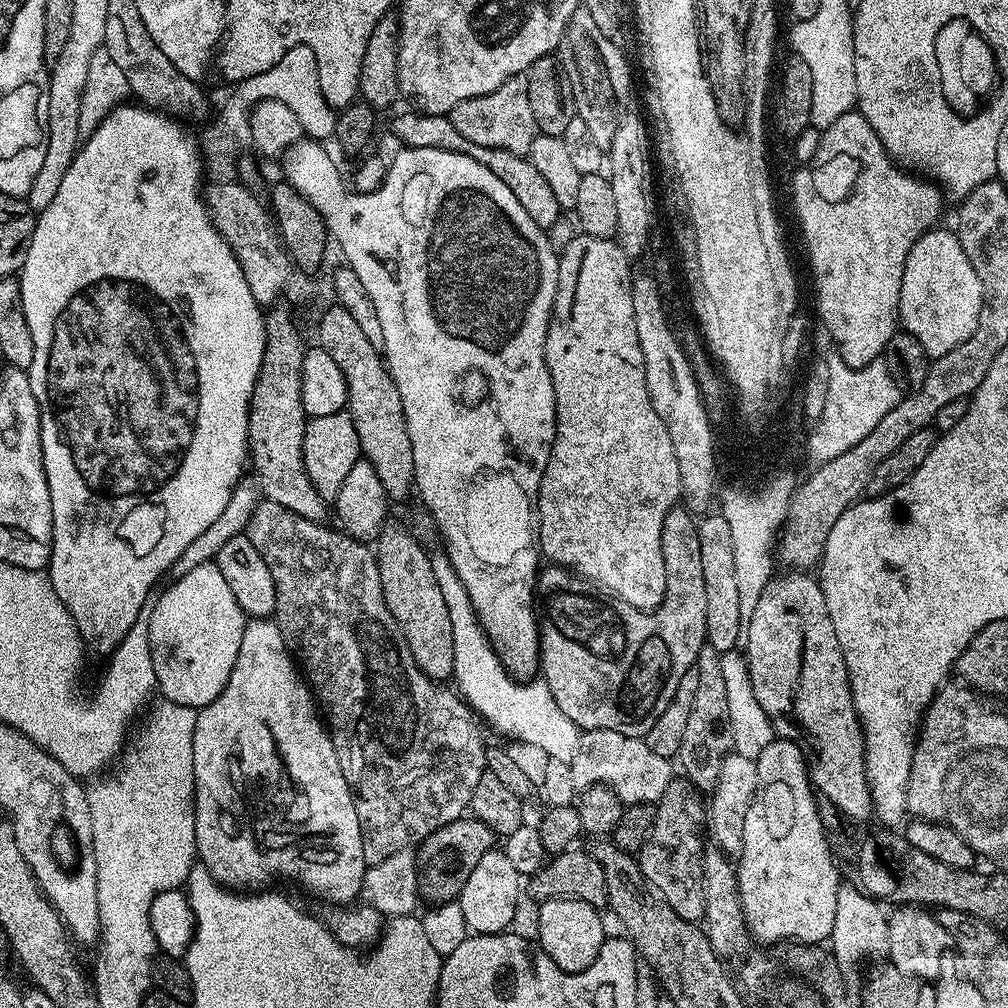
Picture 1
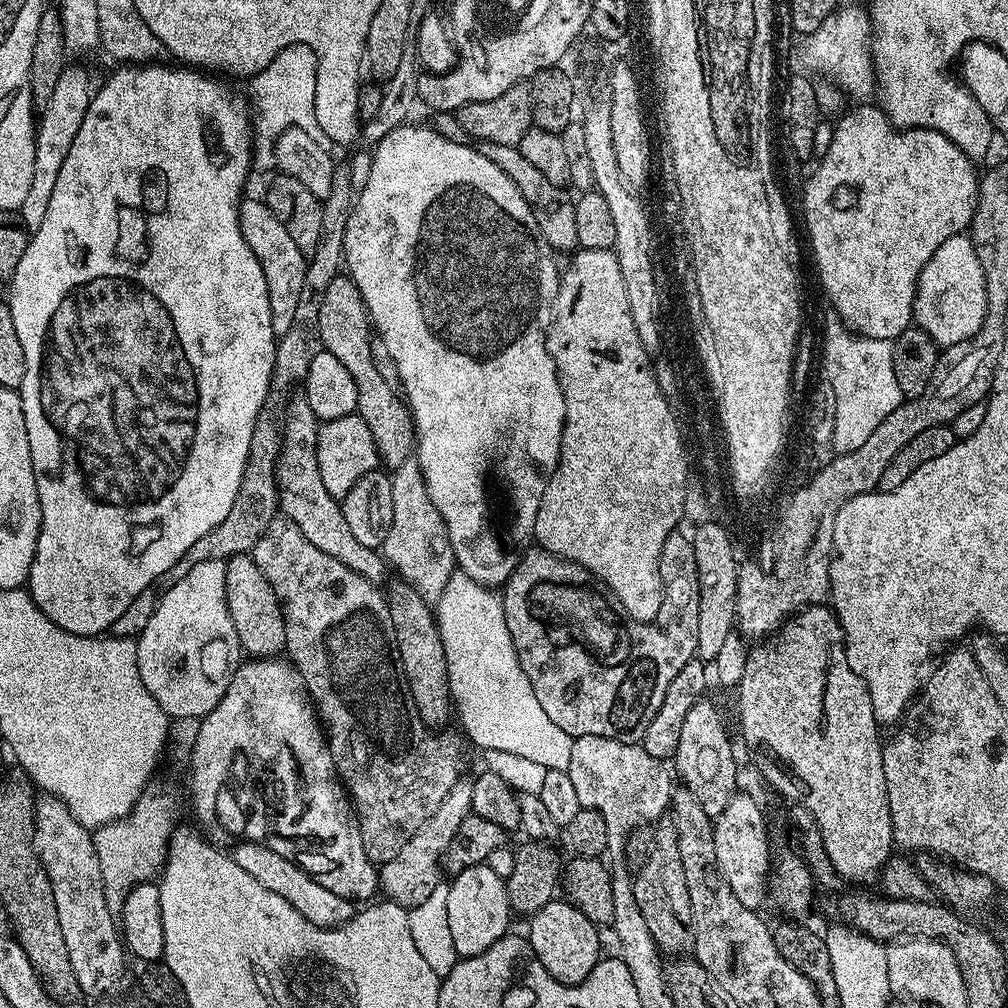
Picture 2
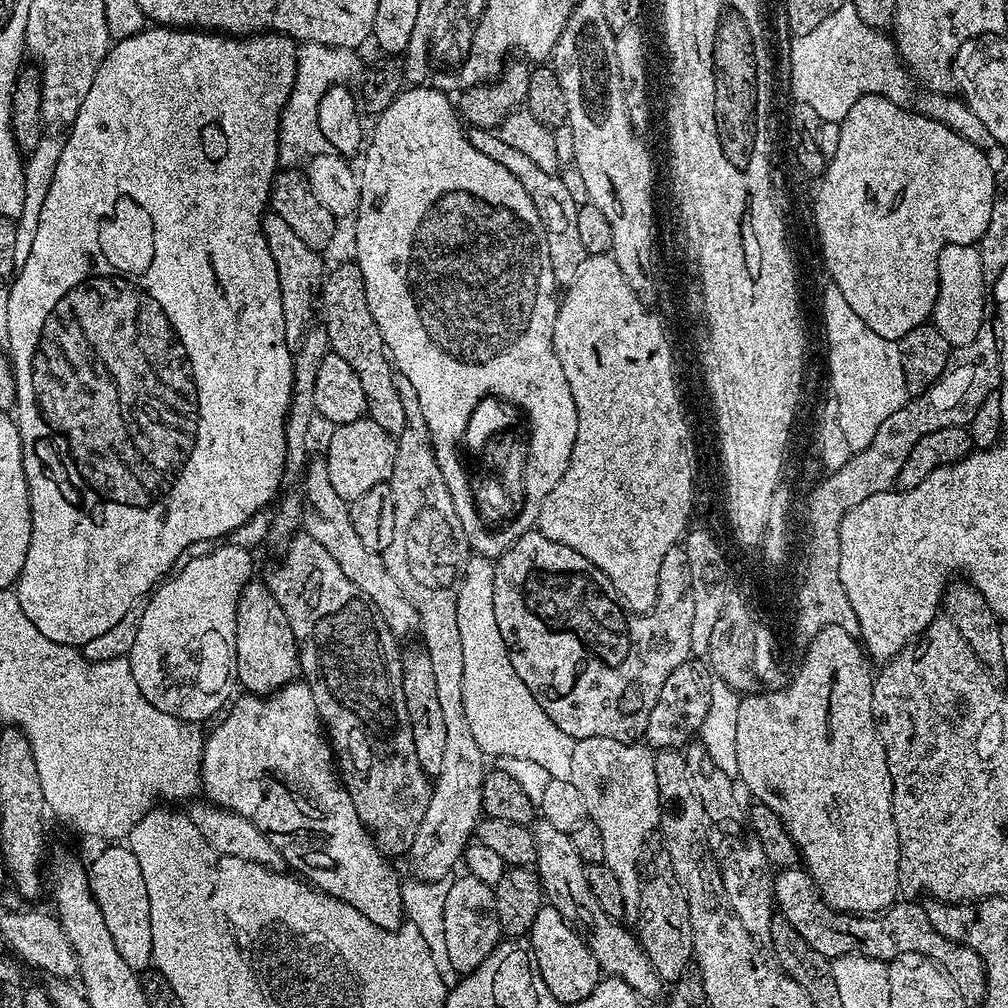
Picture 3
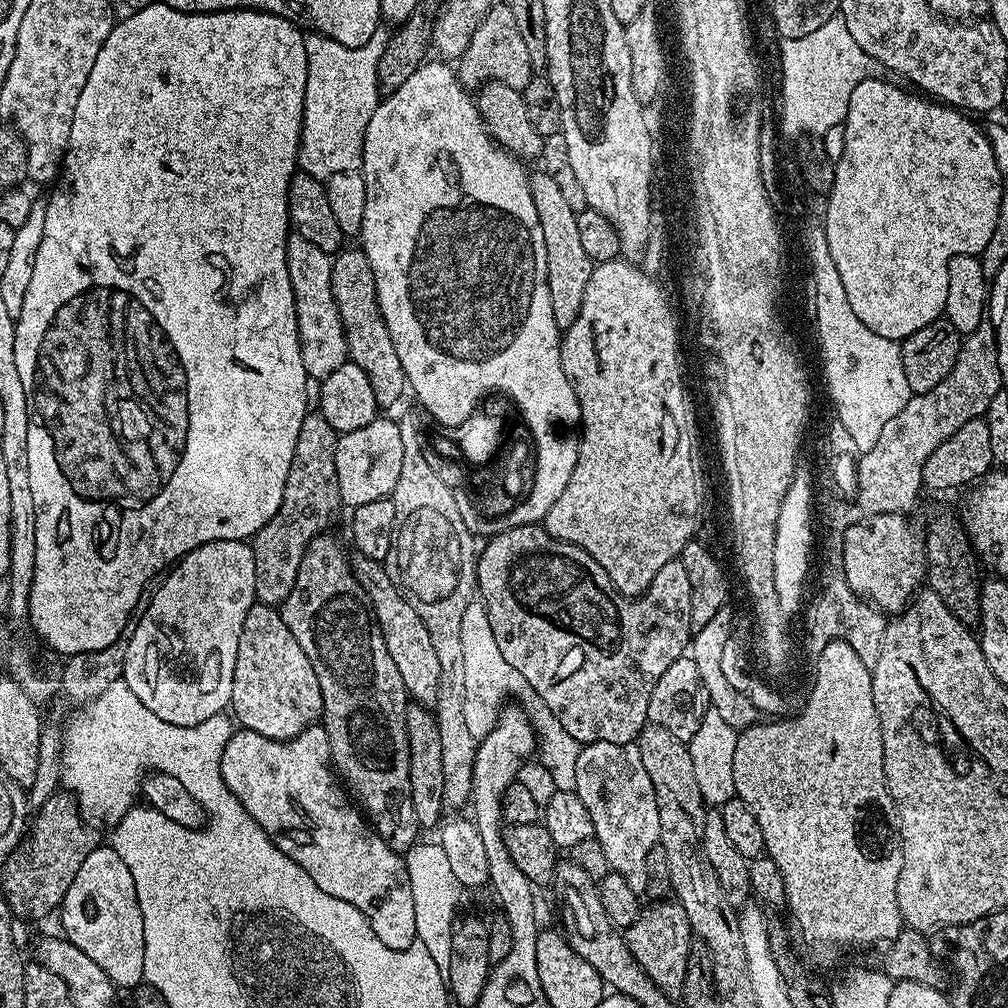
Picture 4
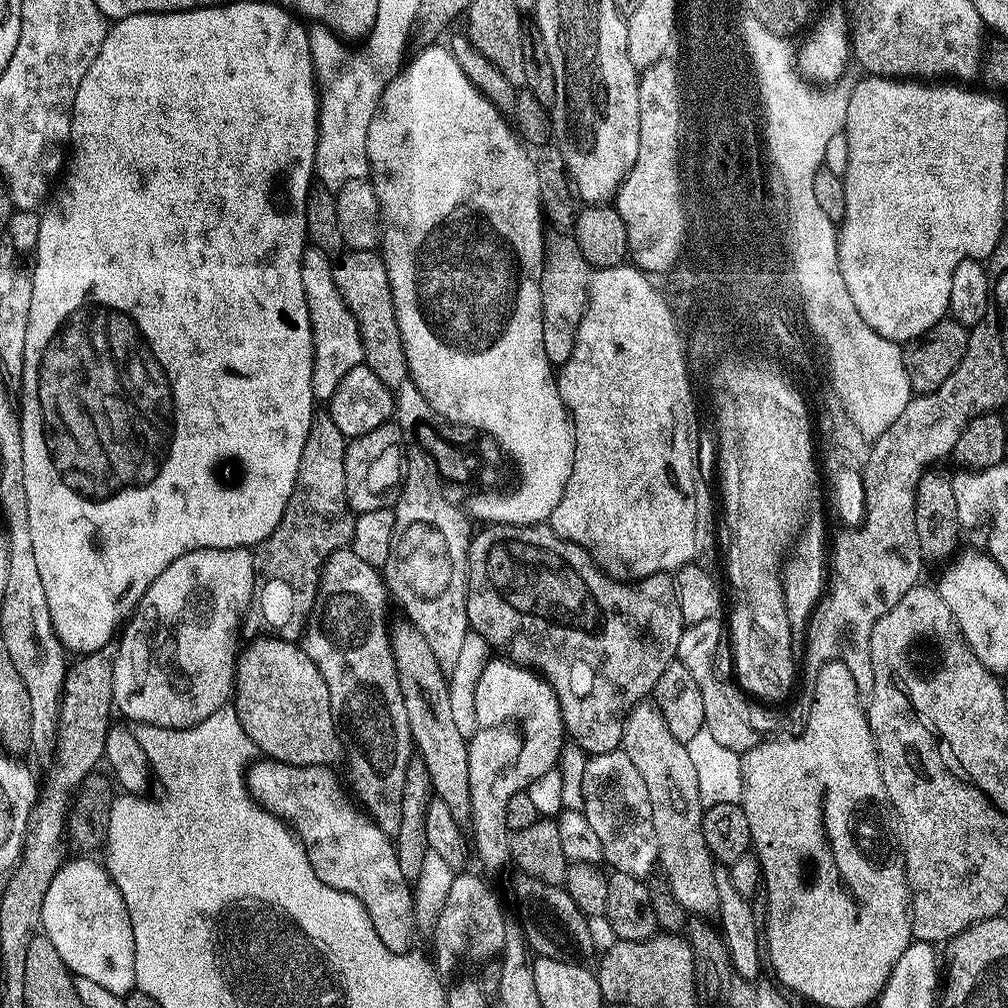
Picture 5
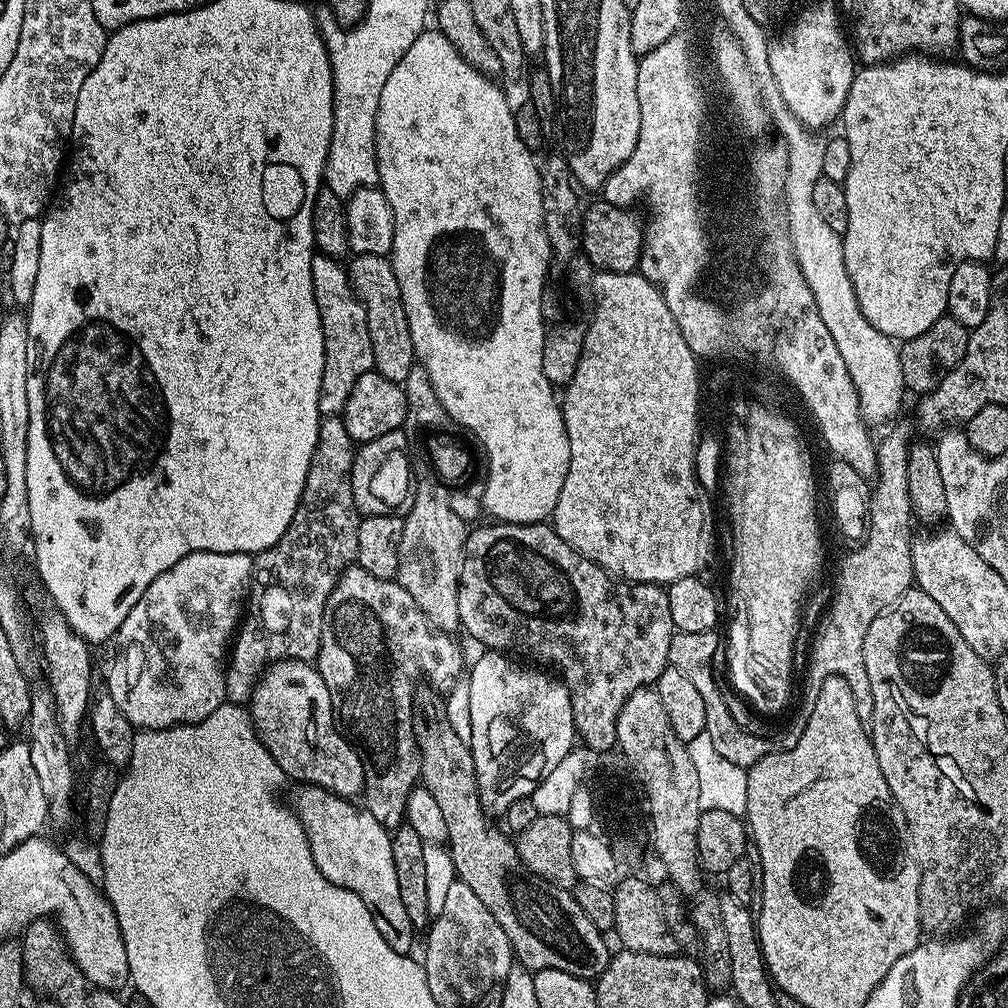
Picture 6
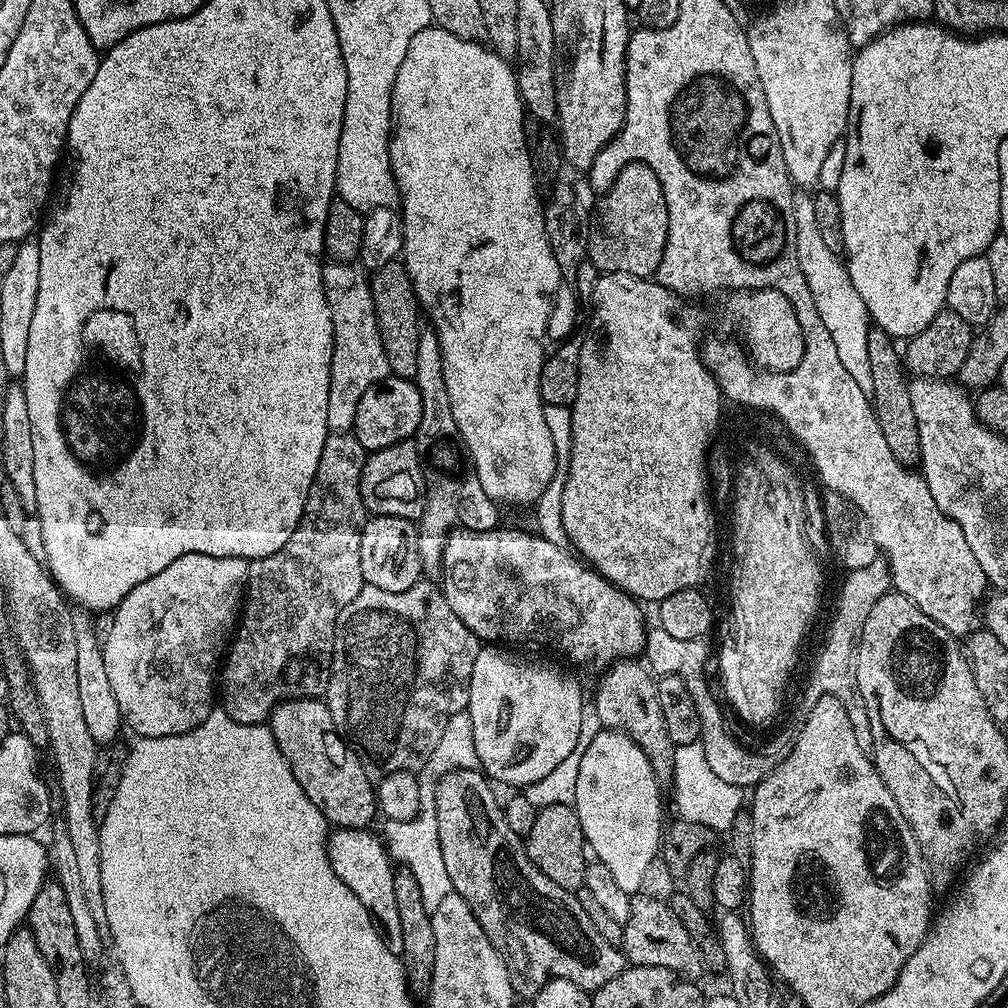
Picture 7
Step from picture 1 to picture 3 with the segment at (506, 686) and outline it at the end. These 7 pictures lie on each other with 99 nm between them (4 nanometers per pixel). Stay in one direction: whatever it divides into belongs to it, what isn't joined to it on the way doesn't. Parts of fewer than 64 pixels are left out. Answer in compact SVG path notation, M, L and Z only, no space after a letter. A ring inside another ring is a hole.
M471 555L465 561L459 584L456 610L462 640L462 699L470 731L486 756L527 758L545 767L554 780L570 780L576 741L558 726L554 726L554 730L571 742L570 746L516 746L516 736L520 736L520 732L536 732L536 728L540 728L540 724L548 724L550 718L544 720L545 716L540 716L542 706L536 708L538 702L534 694L530 694L530 690L526 690L526 682L514 674L506 642L502 642L502 634L498 634L498 622L494 622L494 568L495 563L489 557Z

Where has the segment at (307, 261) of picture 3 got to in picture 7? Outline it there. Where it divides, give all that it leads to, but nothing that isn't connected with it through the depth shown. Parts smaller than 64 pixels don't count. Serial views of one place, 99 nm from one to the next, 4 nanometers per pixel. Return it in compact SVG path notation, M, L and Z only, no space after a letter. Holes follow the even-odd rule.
M328 262L322 270L322 282L334 326L326 422L332 432L352 432L354 414L358 410L358 402L362 402L362 394L366 394L370 386L384 381L390 374L390 362L386 358L386 346L382 346L372 285L365 269L356 264Z

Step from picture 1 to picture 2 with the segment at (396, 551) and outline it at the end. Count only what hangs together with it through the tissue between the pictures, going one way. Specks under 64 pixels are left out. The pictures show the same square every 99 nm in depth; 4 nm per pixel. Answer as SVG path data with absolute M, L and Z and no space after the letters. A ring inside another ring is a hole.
M395 582L386 588L390 622L394 622L396 649L400 655L400 665L408 679L408 685L414 698L414 706L422 722L433 730L440 730L454 712L448 691L448 667L444 643L436 626L433 609L429 601L418 594L410 584Z

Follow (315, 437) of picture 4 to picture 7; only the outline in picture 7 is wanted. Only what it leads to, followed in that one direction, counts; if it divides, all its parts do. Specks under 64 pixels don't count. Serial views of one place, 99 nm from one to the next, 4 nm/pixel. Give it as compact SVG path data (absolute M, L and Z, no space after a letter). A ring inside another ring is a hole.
M332 432L328 435L326 446L322 446L322 458L318 458L318 470L314 474L312 485L308 491L304 513L294 530L294 534L290 534L290 542L286 542L286 546L282 546L282 550L249 563L246 599L242 605L242 615L239 617L238 627L234 632L234 639L223 657L222 675L218 680L218 696L221 701L224 699L224 704L222 704L223 711L228 712L230 718L234 718L234 722L262 724L271 717L276 705L285 700L291 698L320 698L325 695L328 687L327 675L330 671L332 635L336 629L336 619L347 604L354 602L354 598L358 596L365 586L362 578L362 554L360 553L362 530L366 519L366 509L362 502L362 490L360 489L360 479L362 478L365 459L366 453L362 442L358 442L358 438L352 432Z

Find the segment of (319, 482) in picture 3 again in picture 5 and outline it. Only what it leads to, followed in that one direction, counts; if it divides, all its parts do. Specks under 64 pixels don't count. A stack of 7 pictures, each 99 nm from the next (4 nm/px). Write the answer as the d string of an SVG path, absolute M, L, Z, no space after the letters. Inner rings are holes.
M407 618L393 623L390 628L394 666L398 670L398 686L402 686L402 702L406 702L406 722L410 722L410 734L415 751L430 770L430 780L435 799L446 802L458 818L472 811L470 806L470 762L465 729L454 722L454 710L450 710L449 677L444 676L438 661L430 650L422 631Z

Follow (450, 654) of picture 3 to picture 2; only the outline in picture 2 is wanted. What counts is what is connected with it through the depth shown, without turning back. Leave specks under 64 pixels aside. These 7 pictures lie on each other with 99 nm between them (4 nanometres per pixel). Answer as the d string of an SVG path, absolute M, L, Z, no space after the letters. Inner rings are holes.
M415 458L402 462L402 466L391 473L391 478L394 518L390 522L390 534L386 534L382 545L382 555L391 567L392 564L396 567L396 572L400 575L397 577L403 583L418 590L424 600L435 602L446 588L452 572L458 568L446 522L442 514L438 514L438 506L434 506L426 490L420 463ZM459 780L455 786L451 788L450 794L443 800L438 810L419 827L419 830L414 834L402 850L398 852L397 857L392 858L390 862L381 865L378 870L378 884L382 892L389 901L395 904L402 905L407 908L418 906L421 902L426 902L426 899L441 885L440 868L442 872L442 863L444 855L452 843L455 843L458 830L461 828L462 822L472 812L472 783L468 780Z

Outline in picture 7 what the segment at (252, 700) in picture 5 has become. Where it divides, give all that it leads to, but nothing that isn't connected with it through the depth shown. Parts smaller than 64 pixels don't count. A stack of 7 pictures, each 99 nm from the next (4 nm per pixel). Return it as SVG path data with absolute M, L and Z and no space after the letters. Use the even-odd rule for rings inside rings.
M291 698L277 704L270 717L270 727L274 742L278 742L278 750L282 750L282 758L286 758L294 778L298 778L298 786L306 790L306 798L318 806L329 825L336 828L368 828L371 820L377 819L378 805L373 777L362 766L355 750L337 732L328 705L323 699Z

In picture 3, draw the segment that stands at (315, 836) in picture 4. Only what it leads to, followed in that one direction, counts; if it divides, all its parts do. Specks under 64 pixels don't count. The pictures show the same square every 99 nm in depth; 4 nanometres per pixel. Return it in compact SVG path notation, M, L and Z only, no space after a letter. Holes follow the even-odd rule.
M293 682L282 686L276 692L268 693L266 696L244 694L241 695L241 697L240 701L237 699L235 703L227 709L227 712L229 711L228 717L226 717L212 733L207 733L204 741L202 762L200 763L200 782L203 795L208 795L205 797L207 797L211 803L217 804L219 808L229 808L234 814L238 814L242 818L254 822L254 826L258 826L258 830L266 832L270 838L270 842L283 854L285 865L291 866L291 864L293 864L293 866L297 868L295 871L299 873L305 881L315 885L323 895L332 896L336 900L341 900L350 906L354 906L354 910L358 910L366 918L370 918L370 922L374 922L374 926L389 930L399 928L406 920L404 907L402 906L402 890L400 889L402 876L399 876L399 874L392 869L393 861L386 858L384 853L377 850L376 843L372 841L372 835L364 829L364 823L358 818L358 810L354 810L354 802L350 798L348 791L344 789L343 780L340 779L338 765L334 759L334 753L326 735L326 729L324 725L320 723L318 706L314 706L314 694L310 690L310 686L303 682Z

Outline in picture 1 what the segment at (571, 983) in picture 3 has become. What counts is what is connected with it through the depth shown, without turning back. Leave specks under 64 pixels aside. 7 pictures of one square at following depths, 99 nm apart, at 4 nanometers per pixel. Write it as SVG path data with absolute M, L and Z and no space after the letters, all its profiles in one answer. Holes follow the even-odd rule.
M557 896L543 901L536 916L536 936L540 948L564 972L581 972L595 959L606 938L604 920L592 904Z

